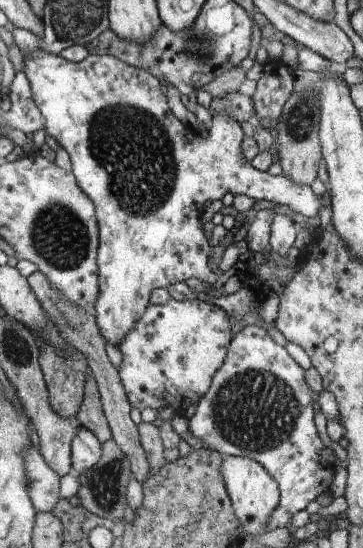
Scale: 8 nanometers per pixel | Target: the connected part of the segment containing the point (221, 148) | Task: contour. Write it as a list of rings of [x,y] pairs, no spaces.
[[[38,49],[36,53],[32,53],[29,57],[24,56],[24,73],[30,82],[32,90],[32,97],[36,102],[36,107],[41,111],[44,117],[44,131],[46,135],[56,139],[57,143],[66,149],[70,156],[72,163],[71,172],[75,174],[79,185],[83,192],[96,204],[96,209],[99,213],[100,223],[100,247],[99,247],[99,274],[100,274],[100,293],[96,300],[96,314],[94,315],[96,325],[102,333],[105,342],[112,343],[117,348],[120,341],[124,339],[135,328],[144,317],[144,312],[150,307],[150,293],[158,287],[172,287],[175,283],[186,281],[190,277],[197,277],[202,279],[208,285],[216,285],[219,278],[210,271],[208,267],[208,255],[210,255],[210,245],[208,239],[202,233],[202,225],[198,221],[202,207],[206,201],[212,199],[222,199],[226,193],[232,195],[246,195],[258,201],[266,199],[266,201],[274,201],[277,205],[288,206],[294,213],[302,213],[306,217],[318,217],[318,211],[322,206],[321,198],[314,193],[311,185],[300,185],[296,181],[292,181],[288,175],[280,174],[278,176],[272,175],[269,171],[261,172],[250,165],[250,162],[244,157],[241,151],[241,144],[244,140],[244,133],[242,131],[240,122],[235,118],[230,117],[228,113],[216,113],[213,115],[213,124],[209,130],[209,135],[204,139],[192,129],[182,127],[180,121],[174,121],[174,115],[168,109],[168,101],[166,95],[160,89],[160,81],[154,77],[154,74],[148,73],[147,70],[138,69],[136,66],[126,65],[116,57],[110,55],[94,55],[88,54],[83,61],[78,63],[68,61],[62,55],[52,55],[46,53],[44,49]]]

